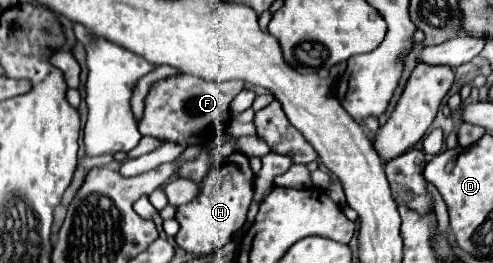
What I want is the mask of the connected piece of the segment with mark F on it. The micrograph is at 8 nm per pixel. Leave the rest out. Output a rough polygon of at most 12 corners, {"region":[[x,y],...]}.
{"region":[[244,82],[150,86],[140,134],[180,146],[226,132]]}

